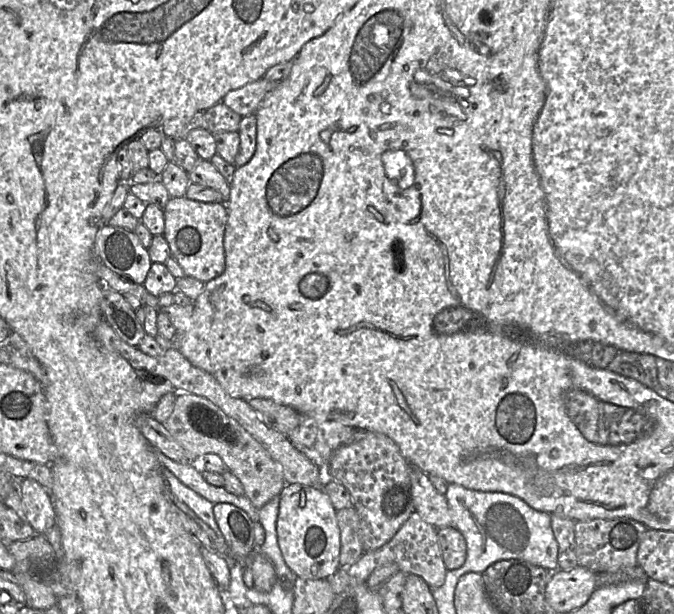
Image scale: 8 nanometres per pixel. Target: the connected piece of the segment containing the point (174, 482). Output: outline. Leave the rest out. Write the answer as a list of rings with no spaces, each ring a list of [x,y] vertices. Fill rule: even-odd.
[[[163,467],[163,477],[165,484],[169,487],[171,493],[187,505],[198,518],[207,524],[215,532],[218,538],[224,539],[214,519],[213,504],[184,485],[165,467]]]

